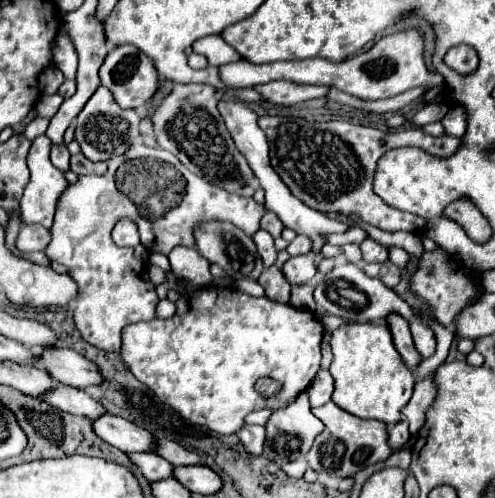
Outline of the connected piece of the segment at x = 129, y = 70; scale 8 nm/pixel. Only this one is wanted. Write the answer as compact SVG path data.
M131 44L117 46L107 54L107 58L99 70L99 78L101 78L101 84L111 90L111 94L115 96L115 100L121 108L139 108L139 106L147 104L149 98L155 94L157 82L159 82L159 74L155 70L151 58L141 54L141 50L137 50Z

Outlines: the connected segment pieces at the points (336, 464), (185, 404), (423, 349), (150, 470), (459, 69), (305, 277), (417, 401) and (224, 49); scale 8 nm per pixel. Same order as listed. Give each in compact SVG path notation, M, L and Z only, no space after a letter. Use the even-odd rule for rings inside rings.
M327 402L325 406L313 408L311 412L325 424L325 430L315 438L307 454L309 468L313 468L317 474L327 472L333 478L351 478L357 472L361 472L365 466L369 466L369 456L371 464L377 464L393 454L393 450L387 444L387 430L383 422L361 420L341 410L335 402Z
M205 286L191 294L189 312L167 320L149 320L129 324L123 330L121 358L133 376L155 392L155 396L171 406L179 416L191 424L205 426L215 434L235 434L243 428L249 412L269 408L283 410L311 384L321 364L323 326L309 310L295 306L281 306L269 298L255 298L235 288ZM263 376L275 376L283 382L283 392L277 398L261 398L255 382Z
M419 320L409 322L409 326L411 326L415 348L421 354L421 358L425 360L425 358L433 356L435 354L435 334L433 334L433 330L429 330L427 326L423 326Z
M127 454L129 460L141 470L141 474L149 480L149 482L155 482L155 480L163 480L163 478L171 478L171 470L173 466L169 462L165 462L163 458L155 456L155 454Z
M455 46L445 54L445 64L453 68L457 74L467 76L477 70L479 56L475 50L471 50L471 46Z
M313 252L305 256L293 256L283 264L283 274L289 278L289 284L307 284L315 278L317 268L315 268L315 258Z
M431 374L423 382L415 384L413 396L403 410L403 416L409 422L411 434L415 434L425 424L425 410L427 410L429 402L433 402L433 398L435 398L435 390L433 390L433 374Z
M219 34L205 36L205 38L197 40L193 44L193 52L205 56L211 66L221 66L221 64L229 64L229 62L241 60L241 56Z

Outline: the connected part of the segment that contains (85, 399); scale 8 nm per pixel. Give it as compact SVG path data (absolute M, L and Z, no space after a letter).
M57 384L57 388L47 390L45 394L41 394L41 400L47 402L49 406L53 406L53 408L63 410L63 412L71 412L71 414L77 414L77 416L87 416L91 420L105 414L105 408L101 406L101 402L91 398L85 390L69 388L69 386L63 386L63 384Z

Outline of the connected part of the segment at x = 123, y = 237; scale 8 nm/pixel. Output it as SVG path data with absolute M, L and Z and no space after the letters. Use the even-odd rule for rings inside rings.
M119 220L113 228L113 242L117 246L131 246L135 248L139 244L139 232L137 226L131 220Z

